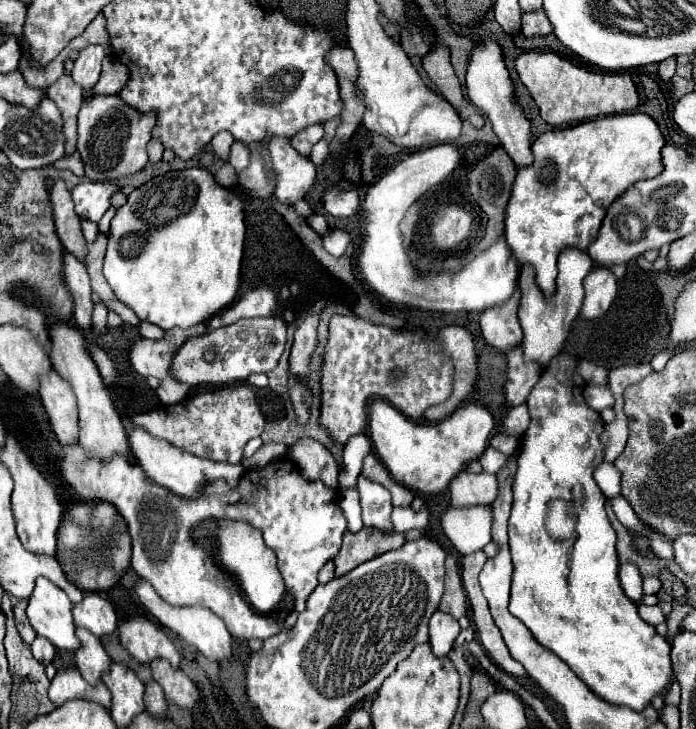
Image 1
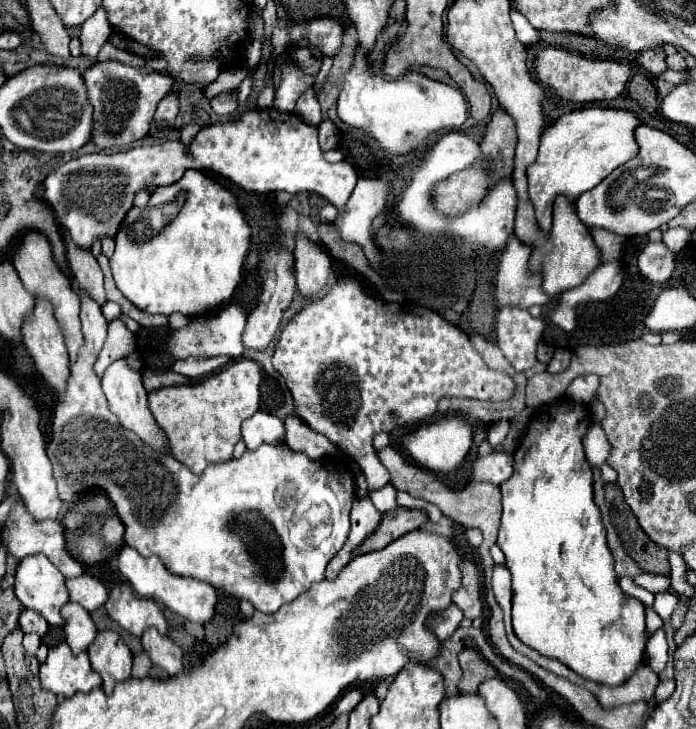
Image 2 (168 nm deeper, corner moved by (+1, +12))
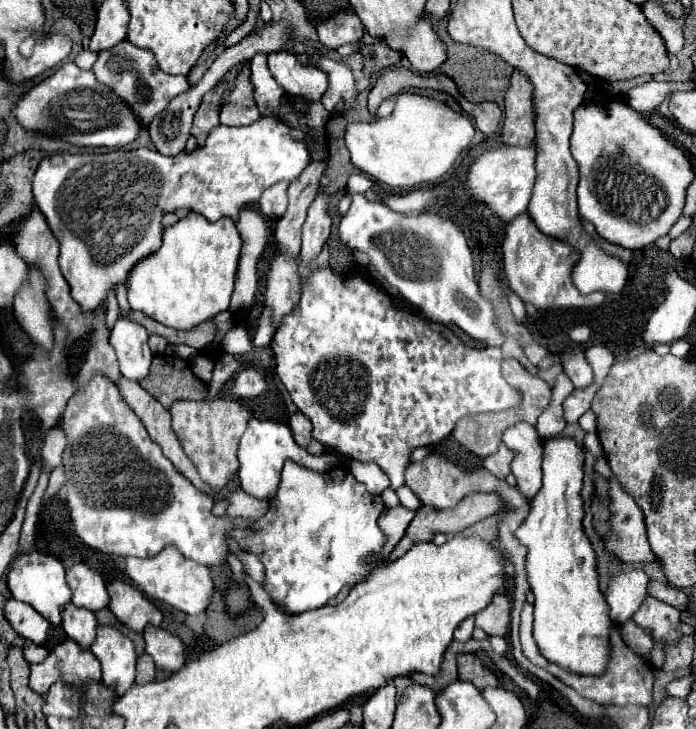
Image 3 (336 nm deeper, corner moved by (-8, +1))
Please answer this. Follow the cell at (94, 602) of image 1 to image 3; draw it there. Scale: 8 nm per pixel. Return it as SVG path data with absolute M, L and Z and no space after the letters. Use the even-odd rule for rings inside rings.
M78 563L66 569L66 581L72 589L72 603L90 611L98 611L108 605L108 591L102 575L90 569L86 563Z

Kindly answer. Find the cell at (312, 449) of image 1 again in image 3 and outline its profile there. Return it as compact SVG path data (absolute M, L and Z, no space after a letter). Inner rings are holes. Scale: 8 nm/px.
M296 411L296 413L288 419L288 427L290 427L292 435L294 435L294 441L296 441L300 447L304 447L308 453L320 455L320 453L326 451L326 449L322 447L322 443L318 443L318 441L312 439L312 435L310 435L312 423L310 423L310 419L306 419L306 415L302 415L302 411Z

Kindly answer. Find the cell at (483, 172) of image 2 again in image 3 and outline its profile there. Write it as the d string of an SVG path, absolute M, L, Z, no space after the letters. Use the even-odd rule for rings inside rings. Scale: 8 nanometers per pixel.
M522 71L512 73L512 85L506 91L502 141L504 145L524 145L536 137L532 107L532 83Z

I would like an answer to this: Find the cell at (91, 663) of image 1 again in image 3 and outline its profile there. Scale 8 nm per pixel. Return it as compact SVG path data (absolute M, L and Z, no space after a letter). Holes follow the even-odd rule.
M66 603L62 609L62 629L68 637L72 637L82 649L88 649L96 639L98 621L92 611L74 607L74 603Z

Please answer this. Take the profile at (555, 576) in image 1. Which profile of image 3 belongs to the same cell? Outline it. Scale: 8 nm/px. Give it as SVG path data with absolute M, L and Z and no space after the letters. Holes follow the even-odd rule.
M562 437L562 439L550 439L544 443L544 459L542 459L542 471L544 471L544 485L532 499L532 509L524 521L524 525L516 531L516 537L522 545L528 547L528 579L532 585L532 593L536 597L534 603L534 639L546 655L546 659L558 663L564 669L582 673L582 675L598 675L608 663L610 657L610 615L606 615L606 599L602 599L602 593L598 589L598 571L596 571L596 555L588 541L588 537L582 531L582 461L584 451L576 445L574 439Z

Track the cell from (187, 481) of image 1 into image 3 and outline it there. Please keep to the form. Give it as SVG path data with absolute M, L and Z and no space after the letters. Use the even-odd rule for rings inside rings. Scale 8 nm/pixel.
M118 317L118 321L114 323L112 335L110 335L110 345L116 351L122 375L126 379L140 381L148 375L148 367L152 361L148 337L150 337L148 331L132 319Z

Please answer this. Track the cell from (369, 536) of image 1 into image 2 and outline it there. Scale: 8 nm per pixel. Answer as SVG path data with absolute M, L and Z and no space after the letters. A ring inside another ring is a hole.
M399 508L395 512L387 512L377 530L373 534L369 534L365 538L365 542L353 552L353 554L367 554L379 548L385 548L389 542L393 542L395 538L417 530L423 522L427 522L427 516L421 510L407 510L407 508Z

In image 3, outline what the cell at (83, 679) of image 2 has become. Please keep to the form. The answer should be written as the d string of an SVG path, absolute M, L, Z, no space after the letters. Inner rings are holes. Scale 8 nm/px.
M66 639L42 663L30 663L30 689L46 695L58 677L76 685L84 685L86 679L100 681L100 661L88 649Z

